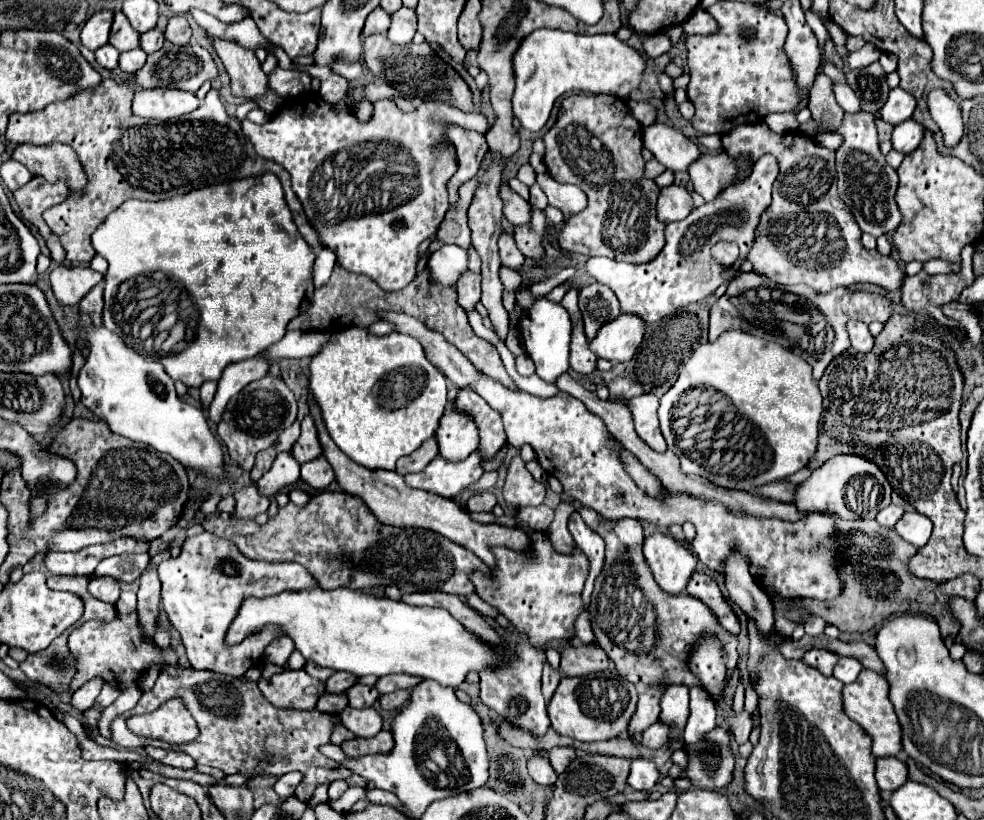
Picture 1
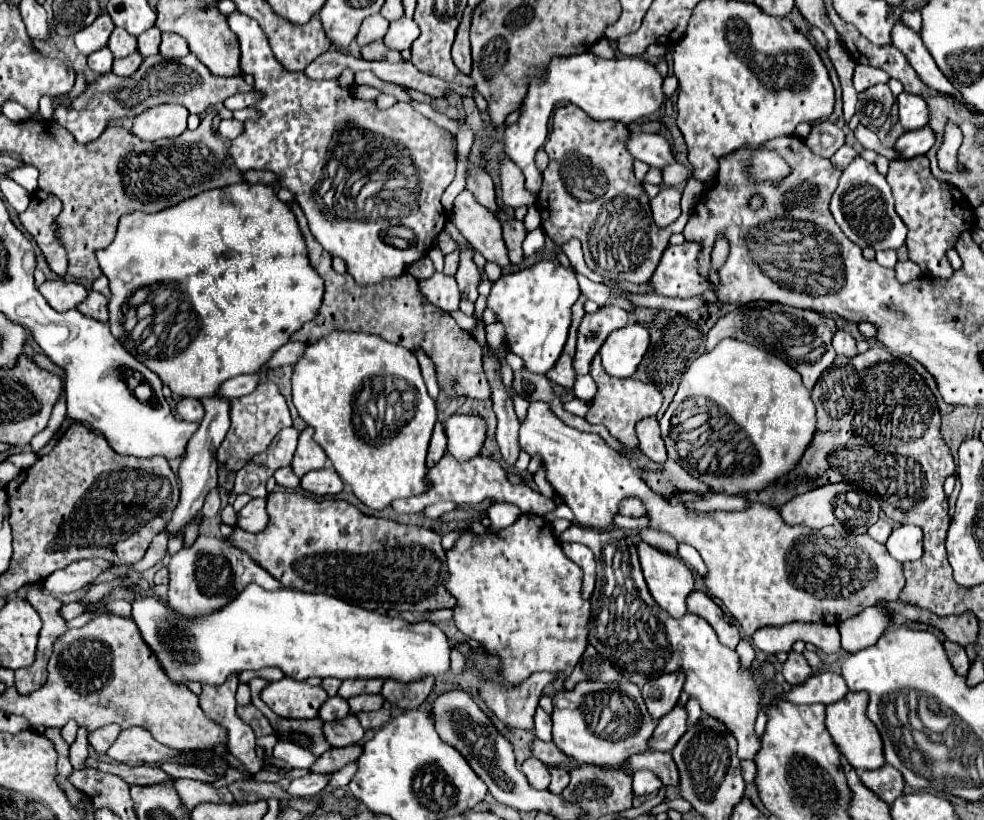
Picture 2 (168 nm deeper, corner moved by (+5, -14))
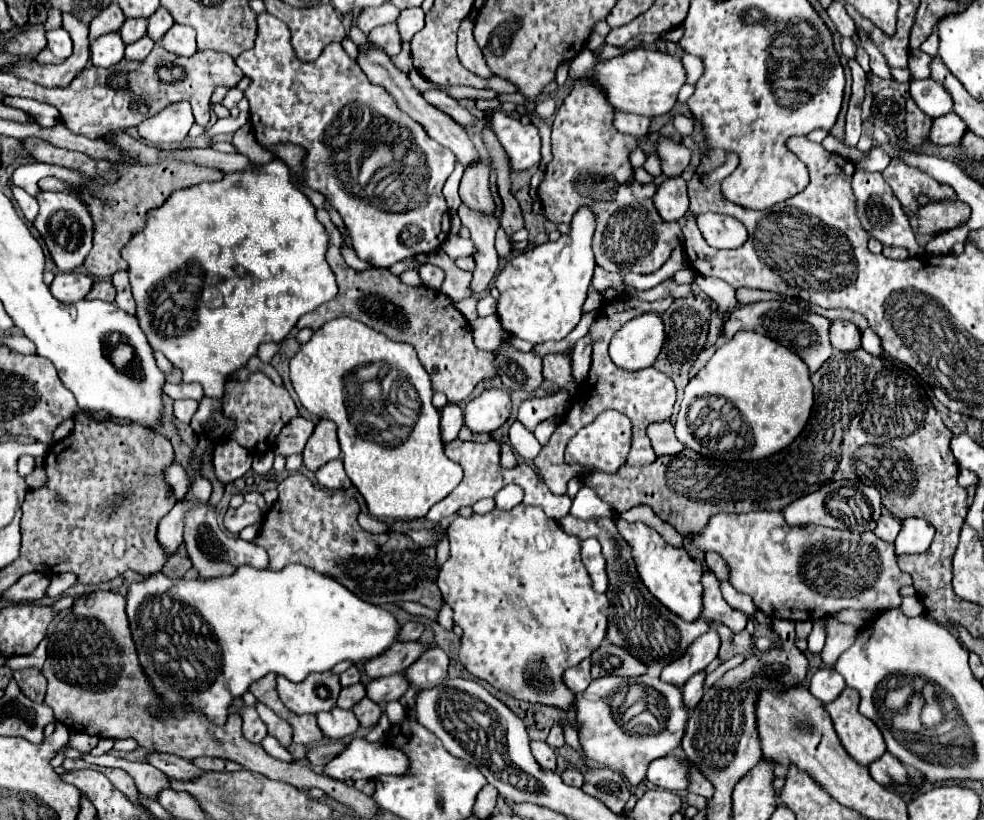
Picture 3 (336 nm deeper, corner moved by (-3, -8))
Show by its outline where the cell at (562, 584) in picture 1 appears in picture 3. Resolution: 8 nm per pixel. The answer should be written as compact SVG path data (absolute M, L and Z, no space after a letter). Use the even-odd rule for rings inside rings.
M519 504L509 512L493 510L483 516L459 516L451 522L447 534L451 556L439 572L437 586L455 612L455 624L463 628L459 658L465 668L513 698L553 704L565 710L573 704L575 694L567 690L561 674L589 658L607 630L607 616L603 610L609 606L609 600L605 594L597 594L591 588L589 574L581 562L581 542L565 534L557 520L547 518L541 508L527 504ZM529 666L539 666L539 676L527 676Z

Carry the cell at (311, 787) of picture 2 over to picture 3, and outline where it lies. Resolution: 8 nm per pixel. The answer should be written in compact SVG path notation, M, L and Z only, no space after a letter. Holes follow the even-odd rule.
M355 738L339 756L325 764L323 774L333 780L355 782L381 774L405 774L407 766L407 756L401 750L391 748L387 740L369 744L365 738Z

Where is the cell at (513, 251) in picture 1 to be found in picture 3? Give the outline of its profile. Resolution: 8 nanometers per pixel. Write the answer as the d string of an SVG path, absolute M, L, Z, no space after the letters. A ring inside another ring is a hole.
M485 162L473 164L465 170L463 178L461 178L461 186L459 186L459 196L461 196L461 204L485 214L485 216L493 216L495 214L495 200L491 196L491 188L489 188L489 166Z

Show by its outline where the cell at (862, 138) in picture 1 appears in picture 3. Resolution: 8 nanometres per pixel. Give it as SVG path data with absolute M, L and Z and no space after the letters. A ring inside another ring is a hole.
M855 170L851 188L855 194L855 214L861 220L861 226L871 238L877 238L883 246L901 246L909 250L909 256L923 256L925 248L921 248L913 236L909 218L903 214L903 208L895 194L891 192L891 186L885 182L883 174L879 172L867 172L867 170Z

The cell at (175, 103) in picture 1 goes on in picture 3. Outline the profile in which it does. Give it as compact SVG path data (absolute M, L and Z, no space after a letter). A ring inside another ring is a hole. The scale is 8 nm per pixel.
M175 102L163 108L163 112L151 116L151 120L143 120L143 124L139 124L137 130L139 136L151 144L173 144L181 142L187 136L191 124L191 104Z

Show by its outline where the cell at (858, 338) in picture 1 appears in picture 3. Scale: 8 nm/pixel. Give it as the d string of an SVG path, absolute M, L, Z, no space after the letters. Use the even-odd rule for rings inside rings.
M835 320L831 324L831 344L841 352L853 352L861 348L861 332L851 322Z

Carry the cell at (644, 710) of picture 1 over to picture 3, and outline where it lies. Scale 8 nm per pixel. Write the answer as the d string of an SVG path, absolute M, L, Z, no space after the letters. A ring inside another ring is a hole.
M707 632L689 646L685 656L663 668L661 680L675 684L677 688L683 688L683 684L693 674L705 670L705 666L717 658L717 652L719 652L719 636L715 632Z

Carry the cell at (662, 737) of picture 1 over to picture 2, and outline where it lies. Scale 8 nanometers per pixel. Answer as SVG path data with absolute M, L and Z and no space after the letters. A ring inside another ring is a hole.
M677 704L669 714L665 714L659 720L659 726L655 728L655 734L651 738L651 750L673 750L675 742L685 734L687 730L687 710L685 706Z

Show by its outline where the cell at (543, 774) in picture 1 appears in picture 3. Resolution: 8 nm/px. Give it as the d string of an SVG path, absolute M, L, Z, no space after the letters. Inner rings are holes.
M531 742L531 752L535 756L535 760L539 762L541 768L547 768L547 770L555 770L557 764L555 764L555 750L549 748L545 742Z

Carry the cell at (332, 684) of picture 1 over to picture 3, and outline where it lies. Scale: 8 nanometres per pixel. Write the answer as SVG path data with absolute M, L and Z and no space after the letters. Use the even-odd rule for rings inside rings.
M421 642L395 644L391 646L391 650L381 654L379 658L369 660L369 664L365 664L365 674L371 680L391 676L391 674L403 674L407 666L411 666L413 660L417 660L423 652L425 652L425 646Z

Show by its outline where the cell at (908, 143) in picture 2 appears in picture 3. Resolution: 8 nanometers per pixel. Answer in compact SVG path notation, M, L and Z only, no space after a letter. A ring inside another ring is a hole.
M949 112L947 116L939 116L939 120L933 120L933 126L929 130L929 142L935 146L957 144L965 130L967 124L955 112Z

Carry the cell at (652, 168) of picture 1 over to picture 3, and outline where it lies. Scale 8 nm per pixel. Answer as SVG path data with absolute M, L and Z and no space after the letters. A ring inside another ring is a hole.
M647 152L647 162L645 162L645 166L643 166L651 176L661 176L663 172L661 172L661 160L659 160L659 156L657 156L657 152Z

